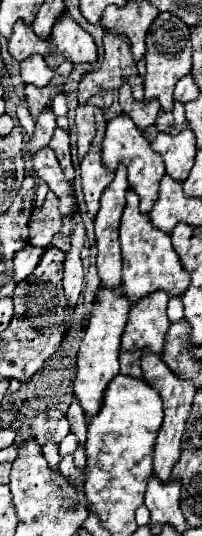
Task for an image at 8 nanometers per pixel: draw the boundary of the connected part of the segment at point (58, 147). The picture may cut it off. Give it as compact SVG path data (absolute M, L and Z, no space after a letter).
M58 127L54 131L54 137L50 141L50 149L56 153L62 169L64 169L64 175L72 181L74 179L74 167L70 161L70 135L68 135L67 130Z

